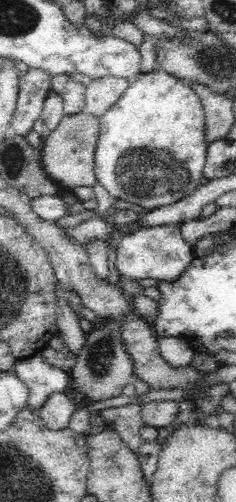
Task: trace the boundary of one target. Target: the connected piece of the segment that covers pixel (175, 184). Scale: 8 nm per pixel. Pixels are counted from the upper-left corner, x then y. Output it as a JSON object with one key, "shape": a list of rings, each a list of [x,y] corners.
{"shape":[[[165,71],[160,72],[148,72],[140,73],[134,81],[130,80],[128,89],[120,95],[120,99],[99,117],[99,138],[95,149],[94,156],[94,171],[95,176],[102,185],[106,188],[107,193],[114,199],[120,199],[126,201],[132,205],[138,205],[138,207],[144,207],[147,210],[151,210],[163,205],[170,205],[176,201],[181,201],[184,197],[190,196],[197,187],[204,183],[203,167],[205,166],[205,159],[207,156],[207,145],[206,142],[206,126],[205,126],[205,113],[204,106],[202,105],[201,99],[198,94],[188,85],[187,82],[183,81],[170,73]]]}

